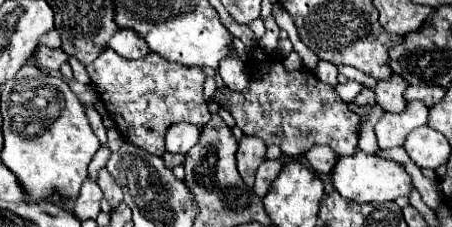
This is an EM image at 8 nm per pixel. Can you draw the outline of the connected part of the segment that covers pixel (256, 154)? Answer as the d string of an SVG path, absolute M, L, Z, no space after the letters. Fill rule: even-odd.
M242 137L236 159L238 159L238 171L240 171L242 179L244 179L244 183L248 187L252 187L254 185L254 173L256 173L258 165L262 161L266 161L266 151L264 151L262 139Z

